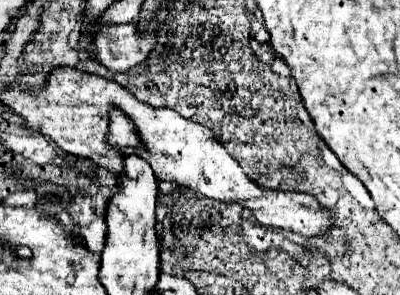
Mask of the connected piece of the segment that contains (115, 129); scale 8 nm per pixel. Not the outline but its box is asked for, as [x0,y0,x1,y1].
[106,108,138,148]

